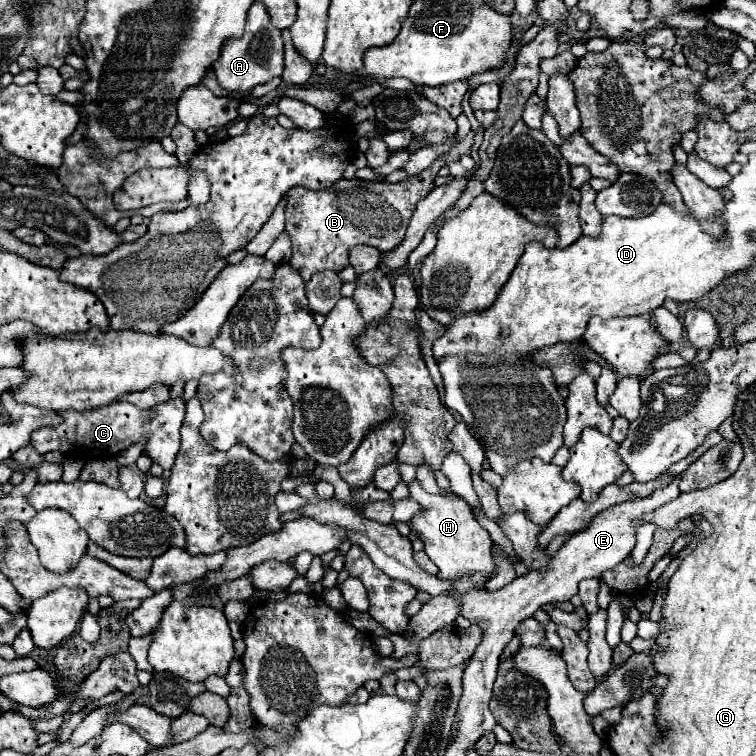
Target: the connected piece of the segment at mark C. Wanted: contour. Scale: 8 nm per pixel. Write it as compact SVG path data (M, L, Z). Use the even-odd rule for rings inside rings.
M170 398L166 402L160 402L148 410L140 410L138 406L130 406L130 402L114 402L112 406L104 406L100 410L66 410L60 416L64 422L56 428L40 428L32 433L32 446L40 452L62 452L72 458L80 460L94 460L94 458L108 458L116 456L122 450L134 446L140 442L140 438L148 438L144 444L144 452L148 458L162 468L170 470L176 458L176 452L180 450L180 426L184 420L186 406L180 398ZM154 414L154 418L150 418Z

